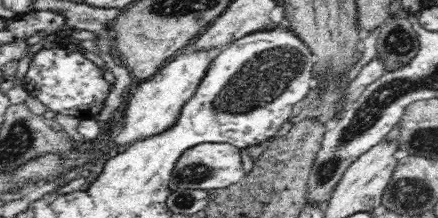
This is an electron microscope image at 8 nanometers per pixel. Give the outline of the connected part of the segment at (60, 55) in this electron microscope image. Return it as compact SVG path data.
M63 44L51 48L42 48L33 55L25 74L25 91L39 99L48 110L63 115L73 115L82 119L93 119L101 109L109 91L109 83L103 78L101 70L94 62Z

